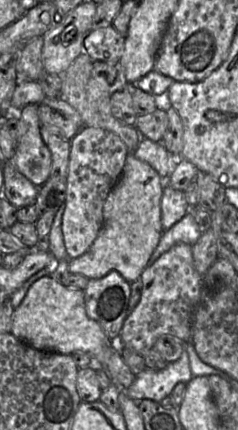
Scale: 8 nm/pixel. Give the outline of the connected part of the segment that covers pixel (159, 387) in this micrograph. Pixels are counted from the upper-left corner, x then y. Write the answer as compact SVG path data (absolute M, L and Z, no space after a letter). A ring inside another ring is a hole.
M185 348L181 357L175 362L168 363L164 369L146 368L136 375L134 382L125 392L136 402L143 399L160 402L172 394L176 384L180 382L187 384L193 377Z

